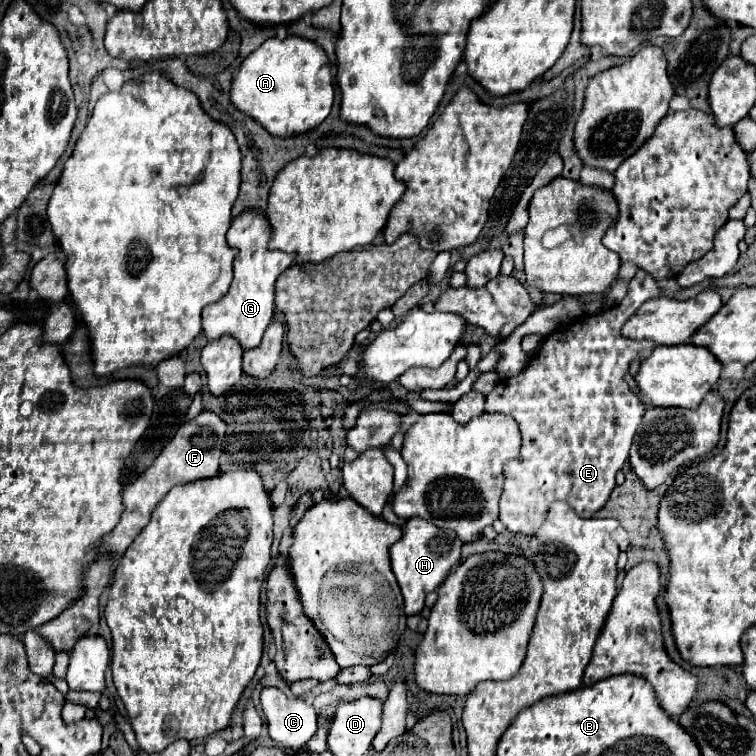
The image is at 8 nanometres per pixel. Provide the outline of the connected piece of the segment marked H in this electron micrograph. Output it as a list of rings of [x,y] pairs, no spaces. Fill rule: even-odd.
[[[411,518],[405,524],[403,538],[395,546],[391,546],[391,568],[399,582],[407,616],[419,614],[423,610],[425,594],[437,590],[451,568],[461,560],[461,546],[463,542],[455,532],[447,528],[437,528],[423,518]]]

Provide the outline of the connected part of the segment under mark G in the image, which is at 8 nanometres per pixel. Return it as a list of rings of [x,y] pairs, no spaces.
[[[245,210],[233,218],[231,228],[227,230],[227,242],[239,250],[233,264],[235,276],[227,294],[203,308],[203,330],[207,340],[217,340],[223,334],[231,334],[245,350],[255,348],[261,342],[261,336],[275,312],[275,282],[295,262],[295,252],[287,254],[281,250],[269,250],[269,240],[271,224],[261,210]]]

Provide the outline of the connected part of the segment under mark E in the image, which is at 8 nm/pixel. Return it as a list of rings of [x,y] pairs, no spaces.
[[[639,270],[629,284],[629,294],[619,306],[613,306],[601,314],[583,316],[567,326],[567,334],[553,332],[549,334],[537,354],[529,360],[523,372],[513,378],[499,382],[487,394],[487,412],[505,412],[511,414],[521,428],[523,446],[521,454],[505,464],[505,488],[501,496],[501,516],[499,520],[511,532],[533,536],[547,518],[547,508],[555,500],[567,502],[577,516],[591,518],[599,508],[609,500],[611,490],[615,488],[615,472],[623,468],[629,460],[629,448],[633,434],[643,418],[643,402],[629,390],[625,374],[629,364],[635,358],[647,358],[655,348],[651,340],[631,340],[621,334],[623,324],[635,314],[635,310],[651,298],[659,298],[663,292],[653,276]]]

